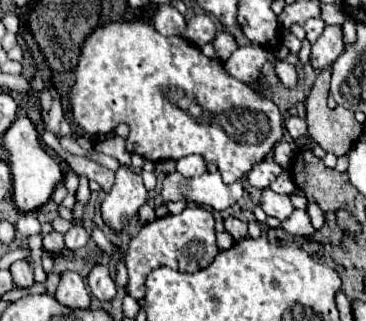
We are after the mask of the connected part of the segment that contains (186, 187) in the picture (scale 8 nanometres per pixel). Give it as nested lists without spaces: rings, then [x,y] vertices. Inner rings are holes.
[[[173,172],[173,174],[167,174],[167,178],[163,180],[161,196],[165,198],[165,202],[185,200],[185,202],[195,202],[221,212],[233,206],[243,196],[243,186],[241,182],[233,182],[227,186],[223,184],[219,174],[205,172],[189,180],[179,172]]]

